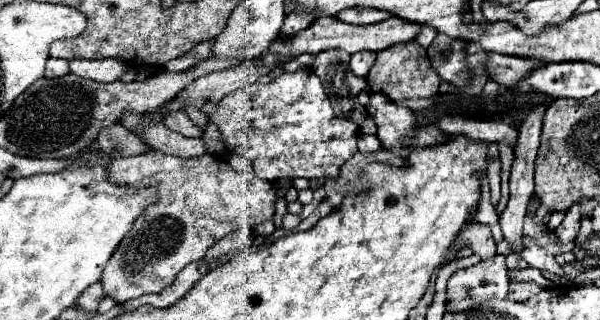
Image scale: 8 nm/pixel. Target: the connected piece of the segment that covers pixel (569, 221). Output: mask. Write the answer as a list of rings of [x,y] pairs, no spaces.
[[[579,203],[573,205],[573,209],[567,211],[563,223],[555,229],[555,237],[557,237],[557,245],[565,245],[565,243],[571,243],[577,233],[579,233],[579,227],[581,227],[581,209],[579,209]]]

